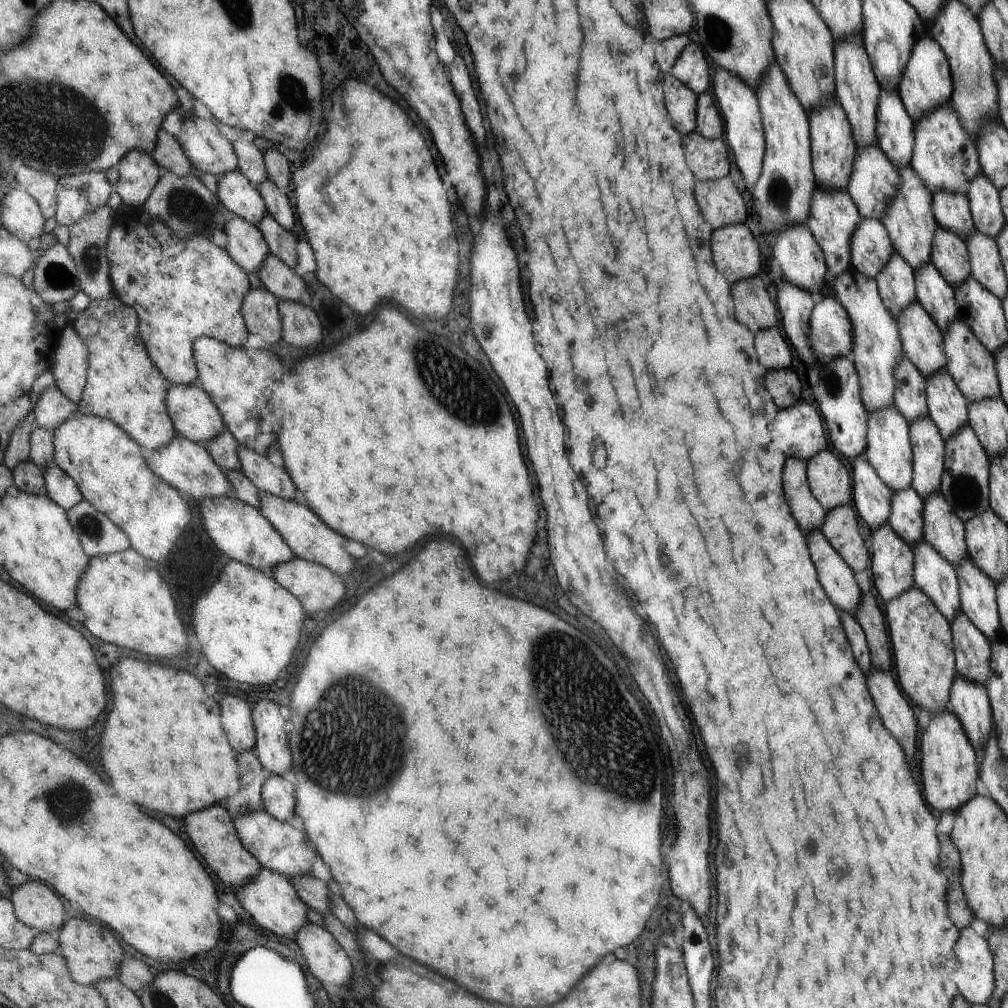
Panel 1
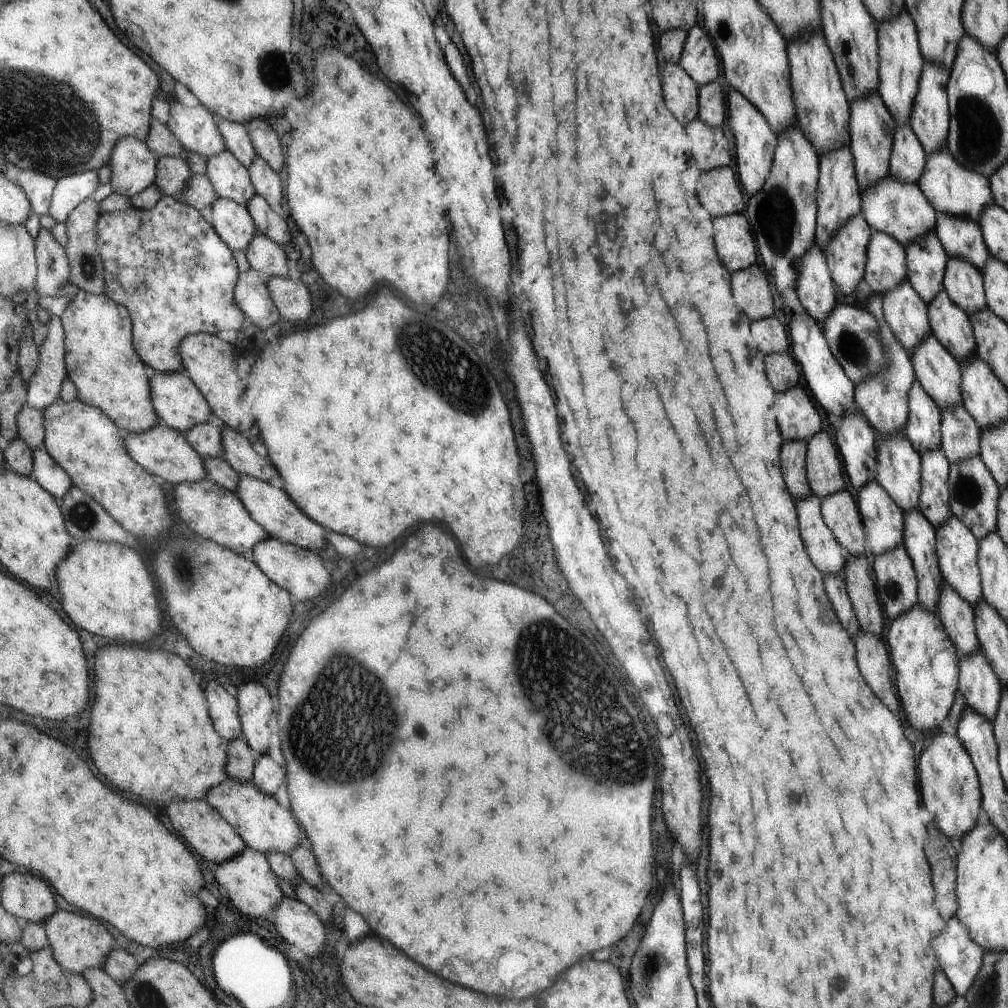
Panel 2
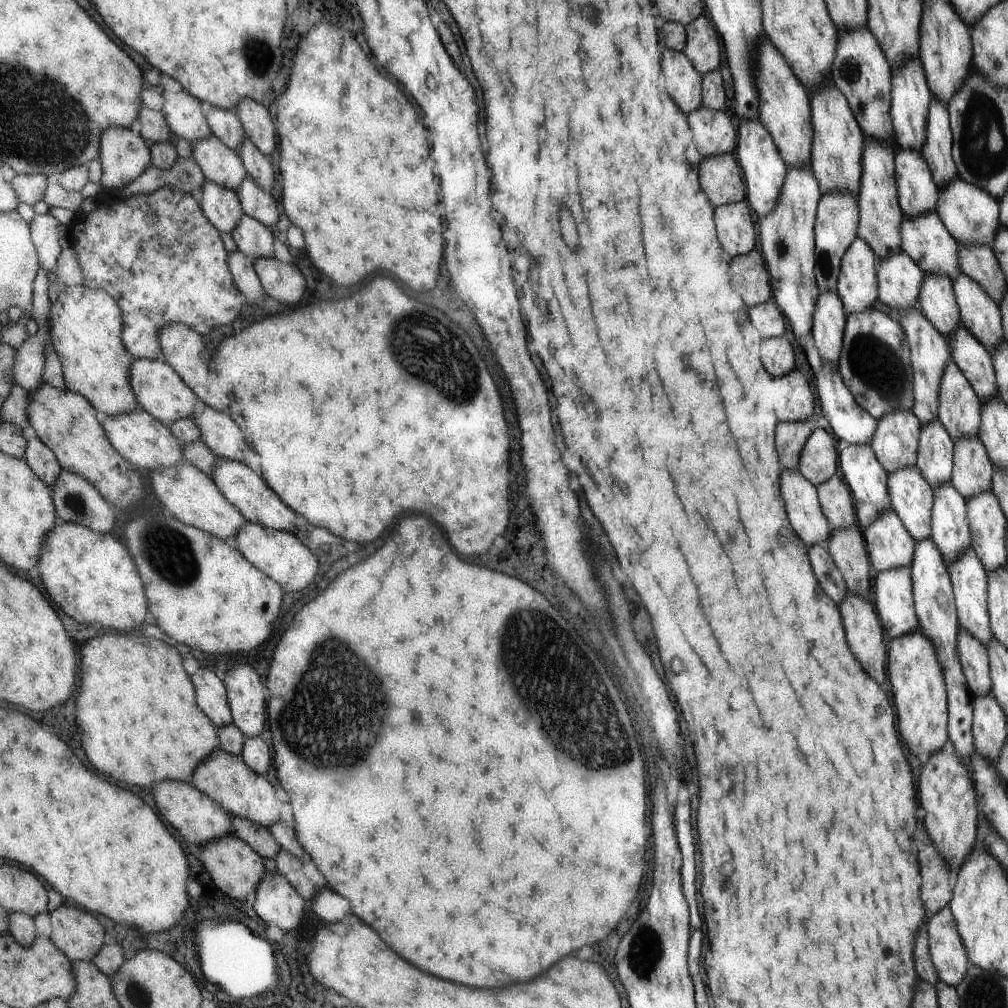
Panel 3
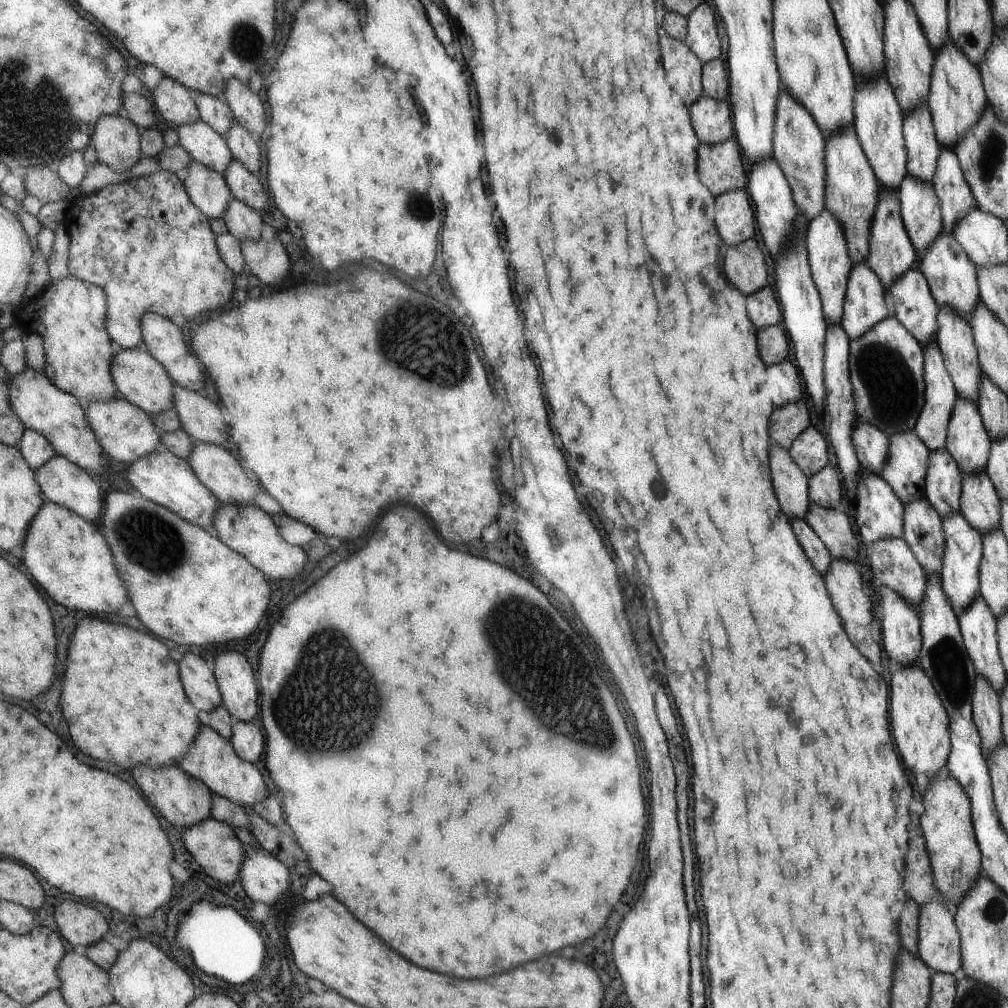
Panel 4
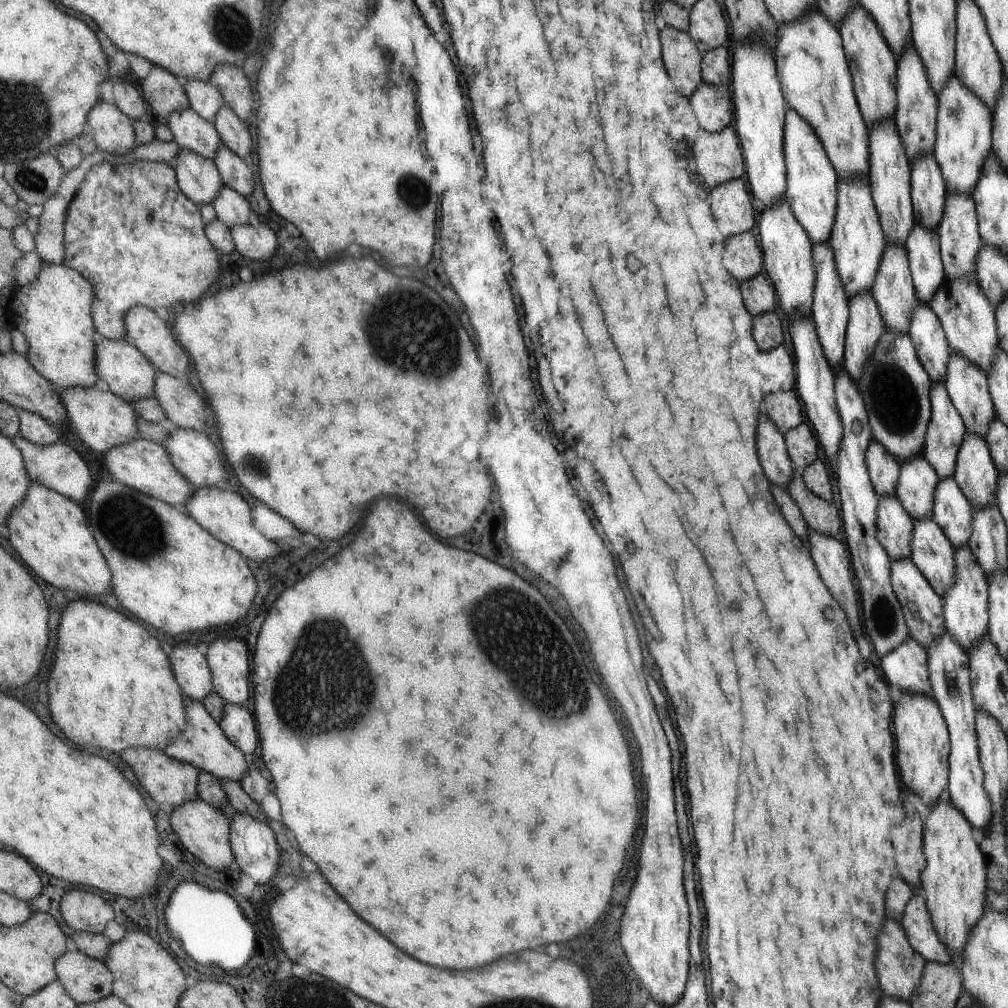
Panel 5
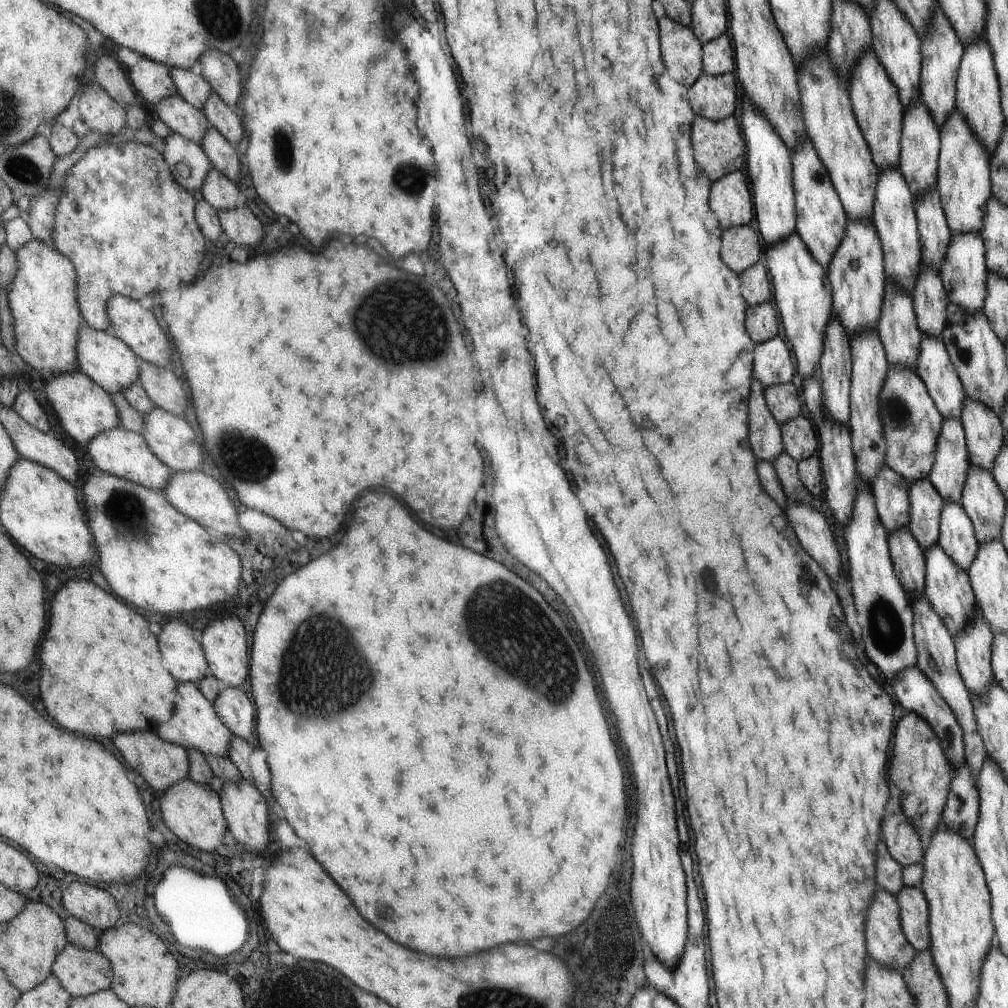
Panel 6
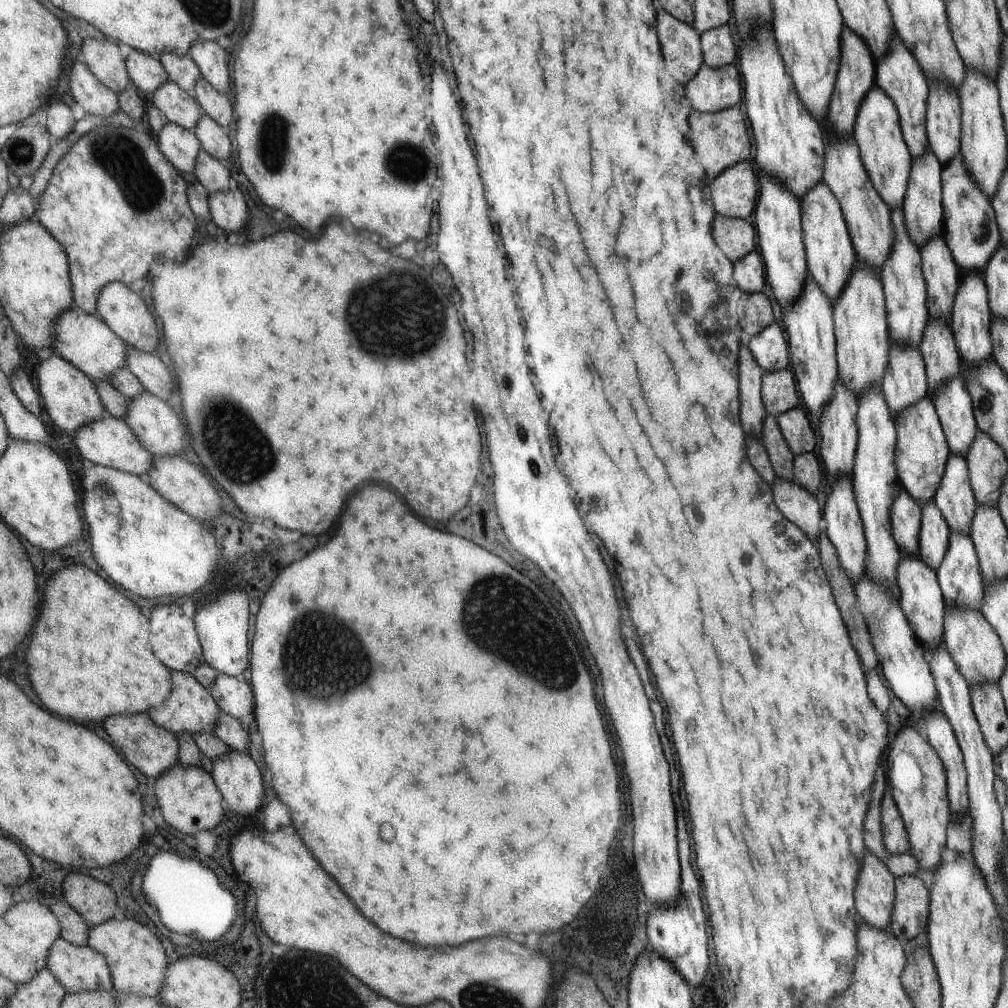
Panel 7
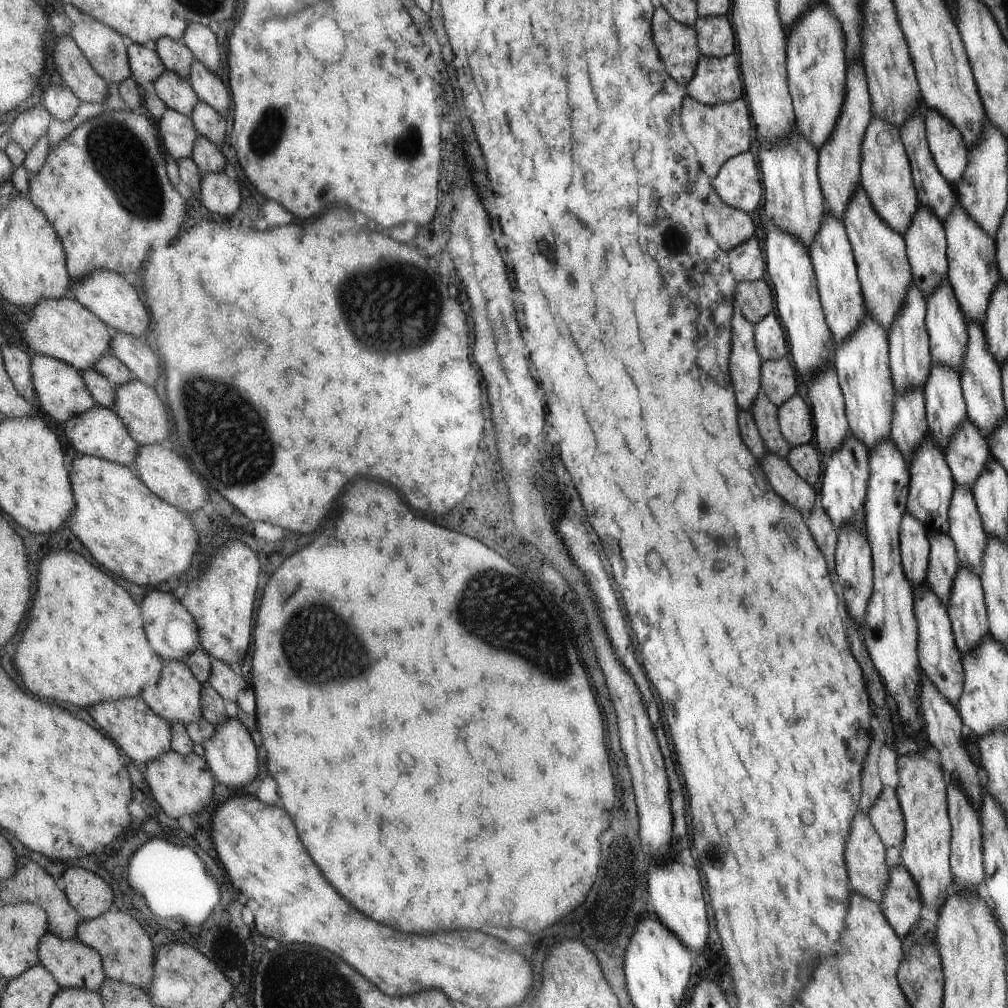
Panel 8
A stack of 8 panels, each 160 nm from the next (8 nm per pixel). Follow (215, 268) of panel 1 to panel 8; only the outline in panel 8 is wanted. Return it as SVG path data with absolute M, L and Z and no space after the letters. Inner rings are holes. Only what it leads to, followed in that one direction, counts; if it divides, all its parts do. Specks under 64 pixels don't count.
M131 109L103 112L97 118L91 118L91 120L87 120L83 125L79 126L79 128L73 130L63 142L59 142L59 146L55 146L55 150L49 151L46 163L38 174L32 176L30 182L30 197L33 204L47 216L47 219L50 220L55 230L57 230L59 237L62 239L67 254L67 266L72 282L79 282L81 278L85 280L85 276L93 274L95 270L110 270L111 272L117 272L117 274L122 275L135 272L141 266L141 262L145 260L147 246L151 248L153 236L155 238L159 236L165 242L171 240L175 236L177 228L179 228L179 222L181 222L183 214L185 214L185 206L183 206L181 196L175 192L175 188L171 186L171 182L165 176L165 160L163 160L163 152L161 152L159 142L157 142L155 126L149 122L149 117L146 117L144 114L135 114Z

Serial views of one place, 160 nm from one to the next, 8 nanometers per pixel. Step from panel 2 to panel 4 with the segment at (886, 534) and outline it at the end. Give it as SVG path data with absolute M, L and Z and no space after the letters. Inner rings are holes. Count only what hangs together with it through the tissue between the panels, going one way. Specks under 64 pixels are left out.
M881 538L868 546L867 558L869 557L869 568L871 569L871 583L877 588L879 585L887 586L891 590L897 590L897 593L910 605L916 608L917 604L923 598L926 590L926 578L923 575L924 569L915 558L911 546L898 538Z

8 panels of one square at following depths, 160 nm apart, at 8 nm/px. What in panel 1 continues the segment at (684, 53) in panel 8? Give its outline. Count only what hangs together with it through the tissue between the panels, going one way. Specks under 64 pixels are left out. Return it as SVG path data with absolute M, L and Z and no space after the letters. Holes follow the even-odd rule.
M673 76L663 78L663 94L667 94L667 110L671 110L671 122L679 126L679 134L683 138L695 129L695 102L697 96L689 87L683 86Z

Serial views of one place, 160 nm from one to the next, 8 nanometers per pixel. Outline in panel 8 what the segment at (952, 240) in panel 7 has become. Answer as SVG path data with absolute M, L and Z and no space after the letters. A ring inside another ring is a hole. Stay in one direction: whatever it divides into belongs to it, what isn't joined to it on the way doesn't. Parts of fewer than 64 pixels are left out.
M954 191L955 202L951 212L945 216L943 227L945 228L946 238L946 261L947 270L949 271L949 284L953 288L955 298L958 299L961 308L962 318L965 322L985 321L985 310L989 304L991 290L997 282L998 266L995 259L994 238L983 232L977 222L973 222L967 216L967 210L959 202L959 196Z

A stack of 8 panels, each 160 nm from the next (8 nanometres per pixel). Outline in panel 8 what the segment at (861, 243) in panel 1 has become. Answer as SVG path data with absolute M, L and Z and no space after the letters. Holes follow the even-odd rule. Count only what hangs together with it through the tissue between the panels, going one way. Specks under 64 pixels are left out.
M965 418L947 442L945 456L954 476L954 486L971 489L979 471L983 470L983 463L990 456L990 450L979 428Z

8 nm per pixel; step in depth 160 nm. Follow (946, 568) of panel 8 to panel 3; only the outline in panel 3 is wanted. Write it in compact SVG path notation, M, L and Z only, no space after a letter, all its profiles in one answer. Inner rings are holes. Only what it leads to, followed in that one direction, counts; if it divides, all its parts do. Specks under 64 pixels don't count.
M895 410L877 420L871 450L886 472L914 466L918 453L919 420L910 410Z

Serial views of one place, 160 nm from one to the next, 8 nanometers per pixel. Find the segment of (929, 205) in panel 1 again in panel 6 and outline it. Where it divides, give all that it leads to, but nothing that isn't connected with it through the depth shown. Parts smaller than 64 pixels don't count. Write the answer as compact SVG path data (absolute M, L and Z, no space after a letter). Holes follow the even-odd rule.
M964 396L960 422L965 431L967 456L971 467L989 471L1002 448L1002 423L990 408Z

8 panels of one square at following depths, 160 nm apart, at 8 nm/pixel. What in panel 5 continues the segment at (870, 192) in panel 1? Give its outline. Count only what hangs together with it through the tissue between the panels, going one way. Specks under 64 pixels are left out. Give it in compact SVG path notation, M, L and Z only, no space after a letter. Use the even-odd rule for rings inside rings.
M945 274L944 278L945 283L940 285L934 298L927 305L942 323L950 350L963 355L986 374L996 352L996 346L999 344L994 308L972 279L968 277L947 279Z

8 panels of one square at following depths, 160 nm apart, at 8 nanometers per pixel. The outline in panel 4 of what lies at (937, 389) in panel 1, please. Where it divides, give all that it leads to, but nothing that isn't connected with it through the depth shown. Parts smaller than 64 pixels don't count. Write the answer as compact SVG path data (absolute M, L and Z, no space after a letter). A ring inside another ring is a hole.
M985 470L977 474L961 474L962 493L959 494L959 512L979 535L999 526L998 491L987 478Z

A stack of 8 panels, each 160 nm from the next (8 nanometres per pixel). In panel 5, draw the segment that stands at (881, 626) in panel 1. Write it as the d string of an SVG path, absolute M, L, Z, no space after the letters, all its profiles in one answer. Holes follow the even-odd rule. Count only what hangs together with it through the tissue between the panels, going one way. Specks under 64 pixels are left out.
M797 469L791 475L785 489L801 511L808 528L826 535L837 534L840 529L839 512L835 509L835 505L825 502L810 491Z

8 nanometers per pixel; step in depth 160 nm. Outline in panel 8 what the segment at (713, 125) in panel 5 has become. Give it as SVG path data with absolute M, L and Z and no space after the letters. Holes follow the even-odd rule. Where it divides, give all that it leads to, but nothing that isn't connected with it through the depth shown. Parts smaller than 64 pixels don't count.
M733 53L717 57L703 55L698 58L697 70L687 82L686 96L714 105L738 99L745 86L741 86L737 56Z

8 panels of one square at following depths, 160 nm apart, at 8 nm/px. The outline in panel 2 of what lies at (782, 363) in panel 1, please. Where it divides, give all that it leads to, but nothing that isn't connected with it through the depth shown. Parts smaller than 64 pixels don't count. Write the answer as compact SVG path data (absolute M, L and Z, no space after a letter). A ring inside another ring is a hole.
M773 316L753 320L751 330L755 330L755 334L751 336L755 336L755 344L759 346L759 350L763 350L763 354L788 352L787 332Z

